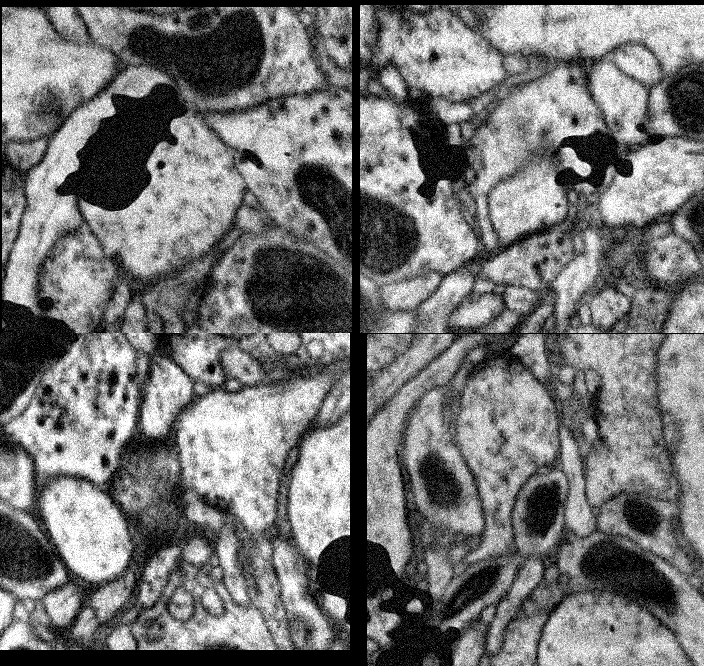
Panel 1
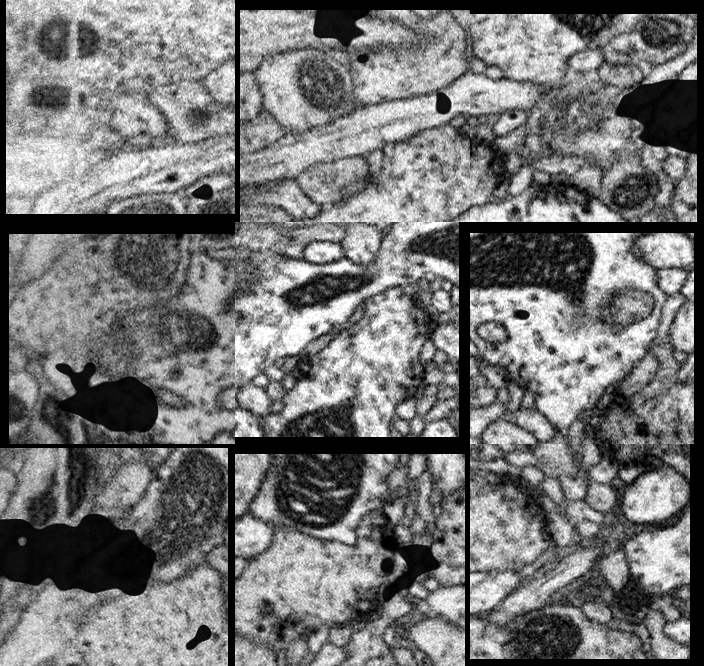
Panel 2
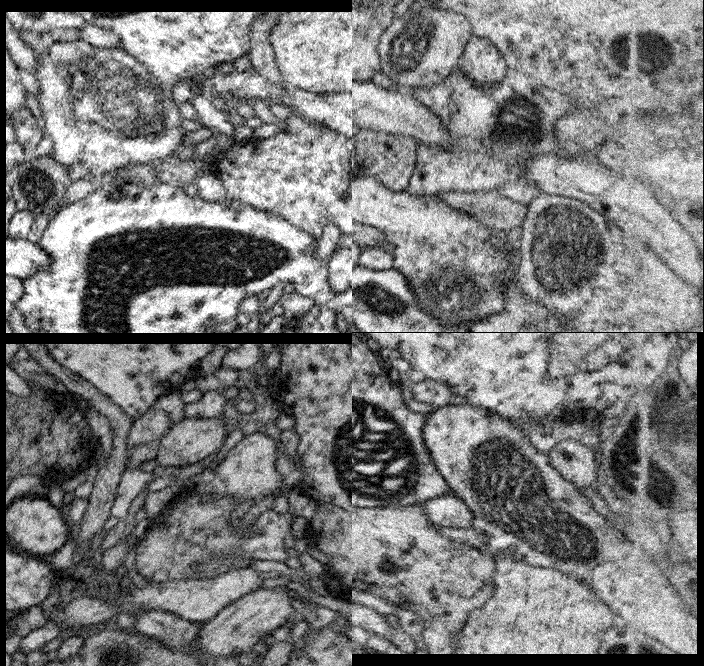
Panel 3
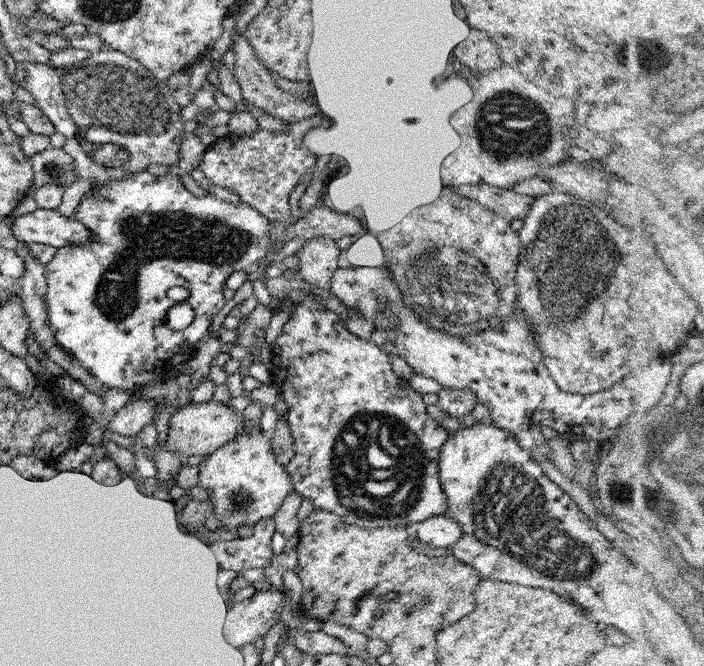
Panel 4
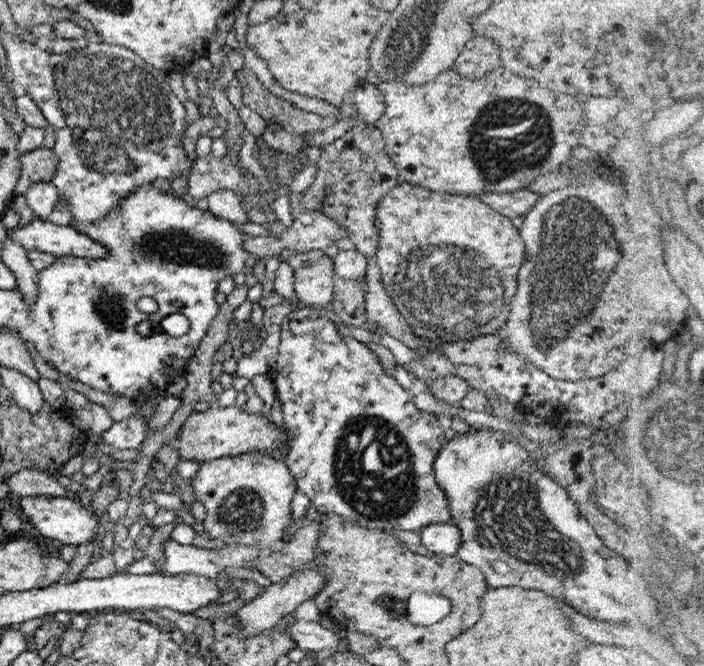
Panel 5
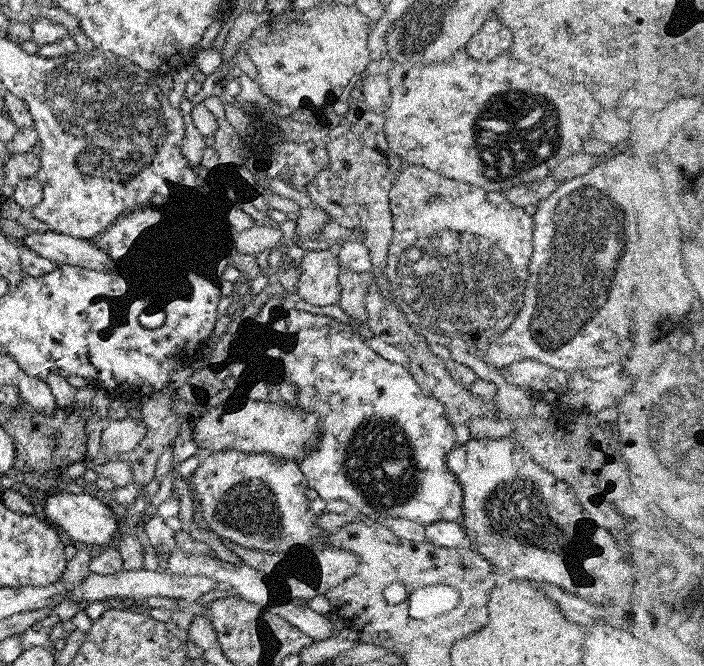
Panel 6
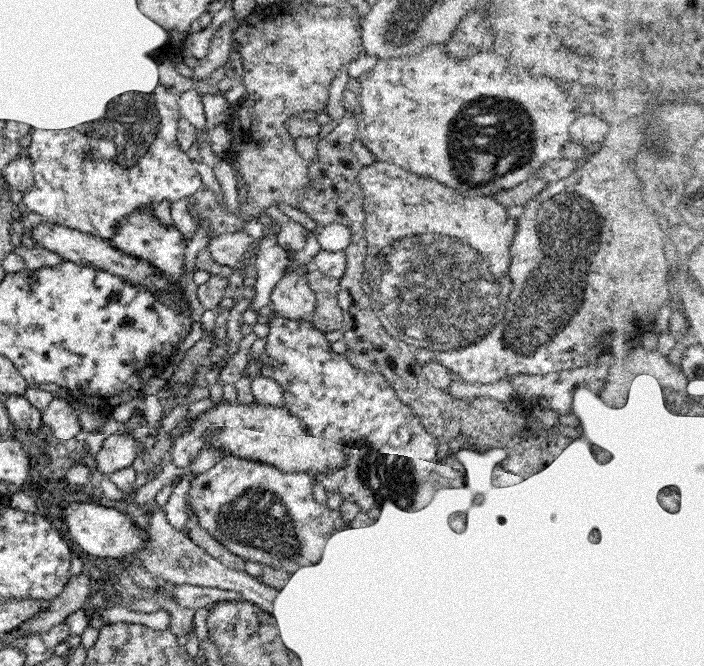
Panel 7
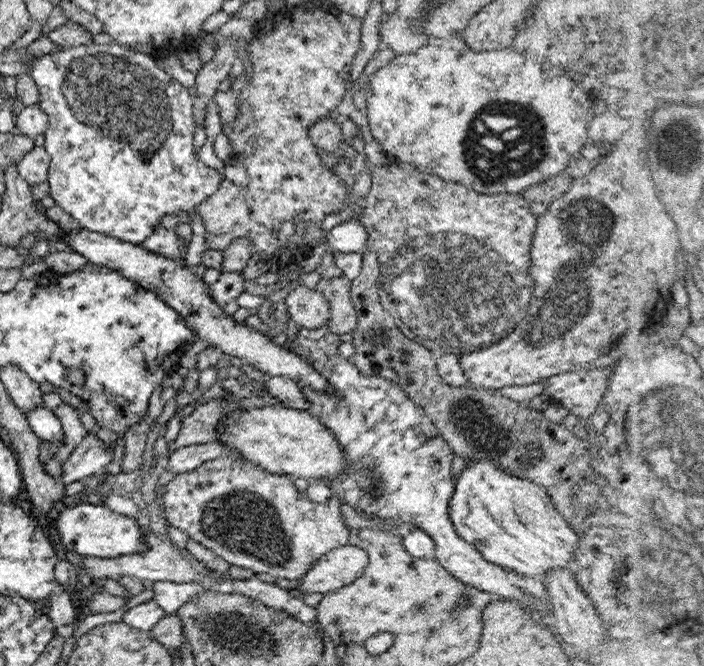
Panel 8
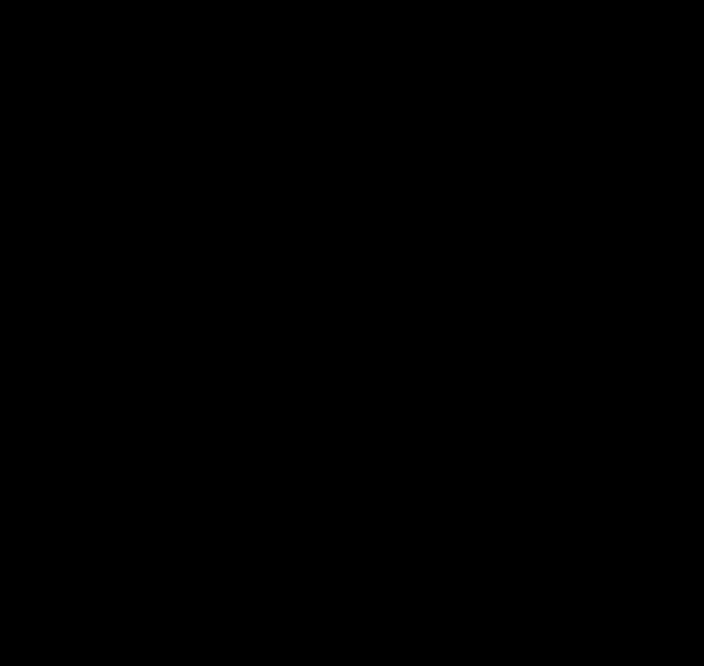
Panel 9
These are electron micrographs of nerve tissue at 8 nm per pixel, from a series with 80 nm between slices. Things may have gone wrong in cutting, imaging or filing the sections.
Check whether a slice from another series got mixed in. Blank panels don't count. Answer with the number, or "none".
1

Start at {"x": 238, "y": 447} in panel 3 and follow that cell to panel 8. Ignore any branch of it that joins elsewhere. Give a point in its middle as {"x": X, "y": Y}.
{"x": 256, "y": 520}

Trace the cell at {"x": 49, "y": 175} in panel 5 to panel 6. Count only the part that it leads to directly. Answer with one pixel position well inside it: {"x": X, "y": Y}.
{"x": 25, "y": 165}

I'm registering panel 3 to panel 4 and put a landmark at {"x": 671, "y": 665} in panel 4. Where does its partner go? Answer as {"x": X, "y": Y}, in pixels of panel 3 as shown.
{"x": 662, "y": 643}

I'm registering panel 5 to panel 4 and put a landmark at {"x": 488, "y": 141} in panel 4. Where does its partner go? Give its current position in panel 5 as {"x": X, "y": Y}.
{"x": 487, "y": 152}

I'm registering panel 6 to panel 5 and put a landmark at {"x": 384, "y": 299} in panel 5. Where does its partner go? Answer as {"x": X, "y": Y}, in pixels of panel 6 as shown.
{"x": 392, "y": 292}

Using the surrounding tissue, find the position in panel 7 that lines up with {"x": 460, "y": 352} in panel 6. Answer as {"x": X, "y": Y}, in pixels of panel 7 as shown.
{"x": 437, "y": 358}

